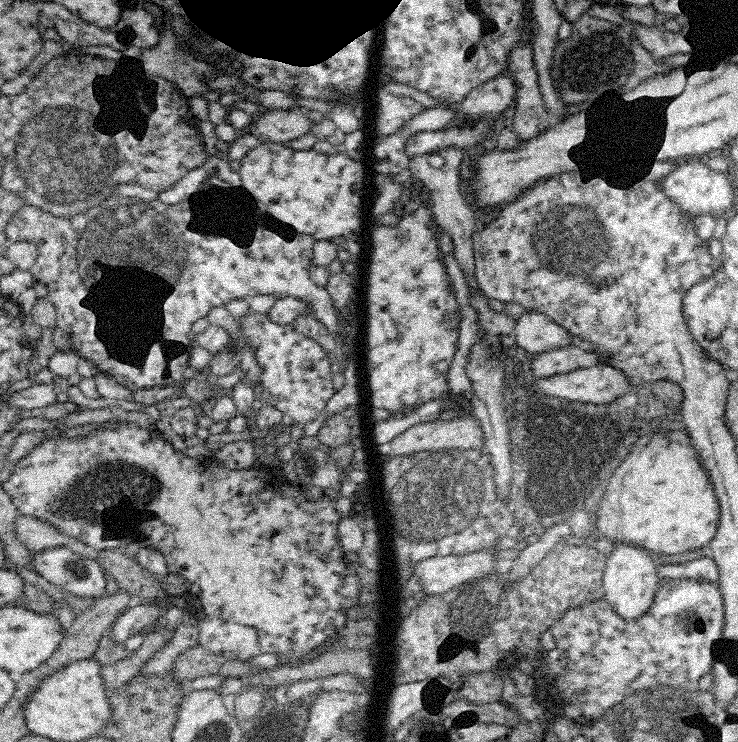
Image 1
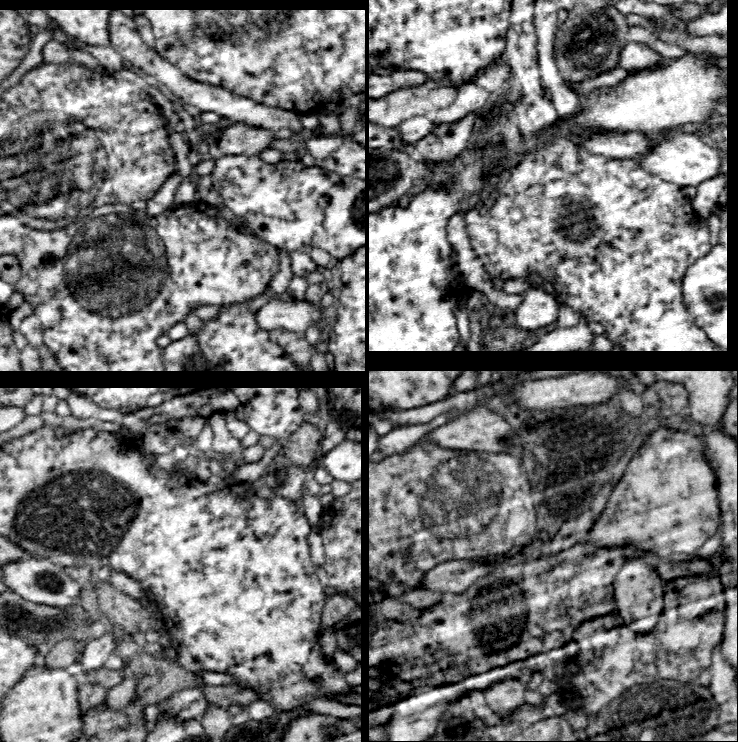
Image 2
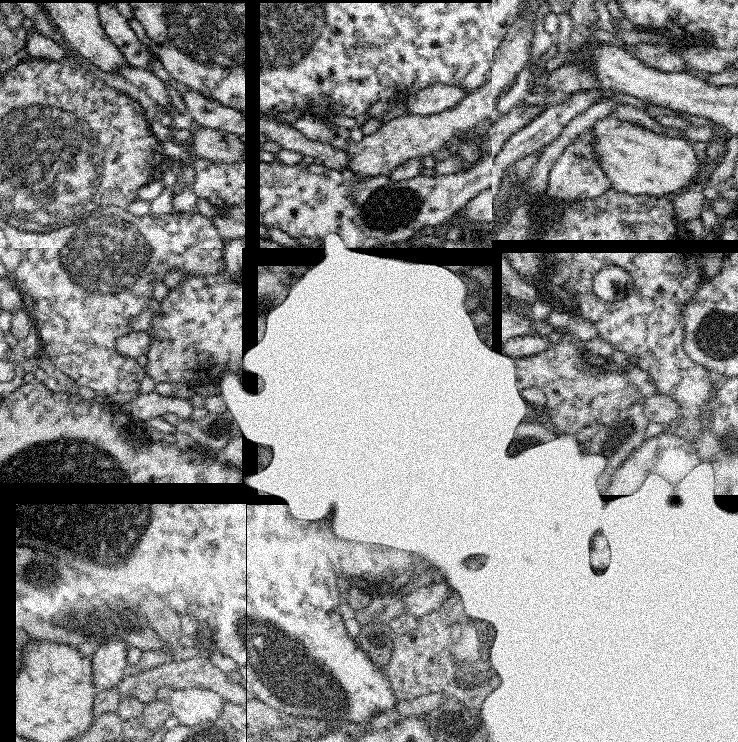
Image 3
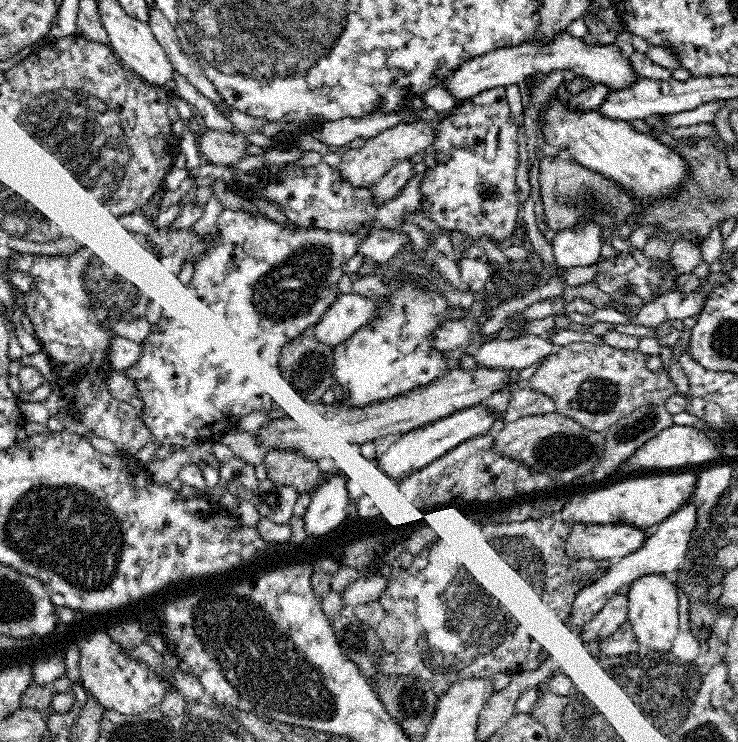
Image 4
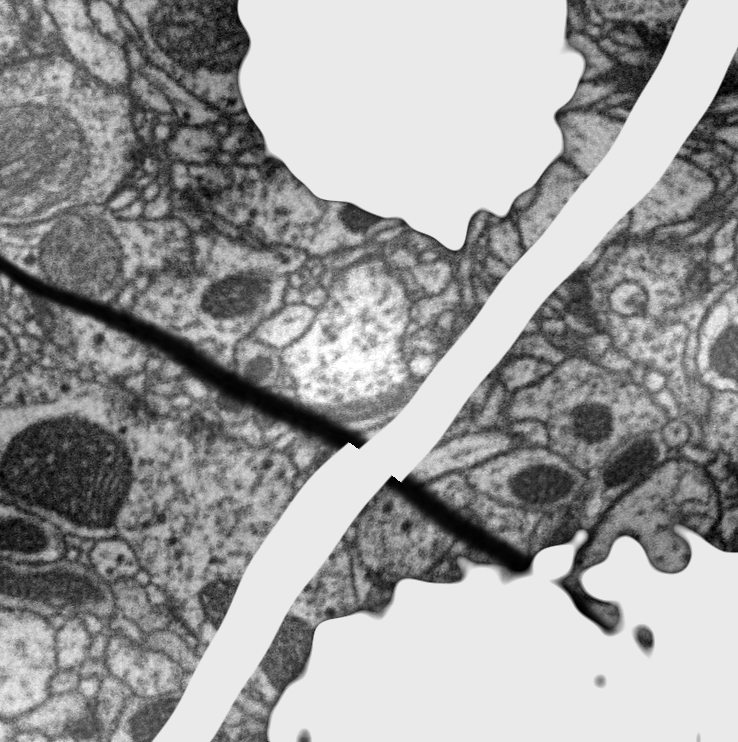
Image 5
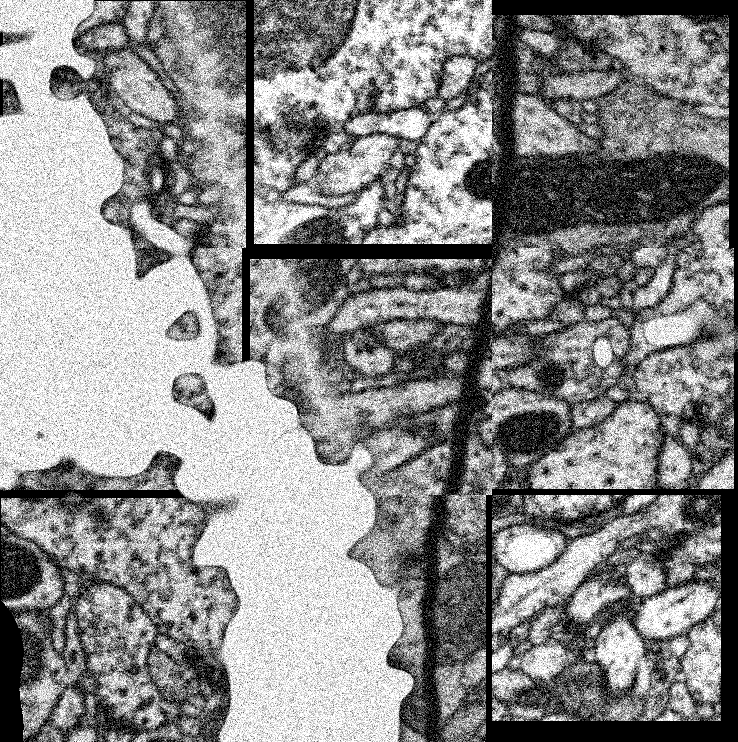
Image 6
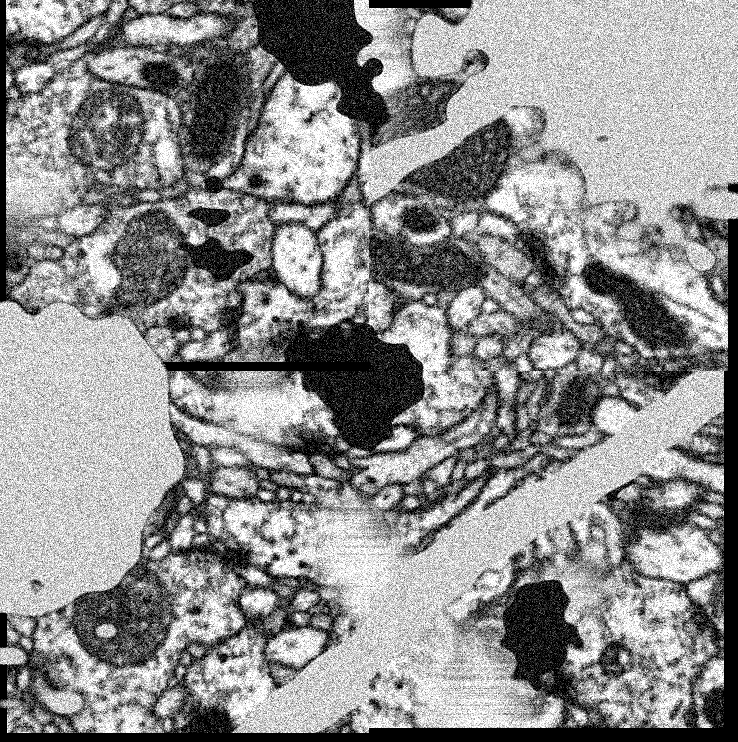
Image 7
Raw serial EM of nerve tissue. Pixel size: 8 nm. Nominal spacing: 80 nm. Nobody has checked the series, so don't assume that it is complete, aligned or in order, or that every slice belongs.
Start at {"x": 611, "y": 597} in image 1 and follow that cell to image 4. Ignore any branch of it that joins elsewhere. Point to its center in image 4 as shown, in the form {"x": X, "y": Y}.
{"x": 653, "y": 610}

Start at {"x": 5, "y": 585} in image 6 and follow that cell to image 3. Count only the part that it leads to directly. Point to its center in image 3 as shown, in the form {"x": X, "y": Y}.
{"x": 30, "y": 571}

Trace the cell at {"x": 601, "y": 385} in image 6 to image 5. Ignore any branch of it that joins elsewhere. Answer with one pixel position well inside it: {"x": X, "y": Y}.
{"x": 590, "y": 413}

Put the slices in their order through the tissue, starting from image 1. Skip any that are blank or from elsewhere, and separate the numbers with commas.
1, 2, 7, 3, 5, 4, 6

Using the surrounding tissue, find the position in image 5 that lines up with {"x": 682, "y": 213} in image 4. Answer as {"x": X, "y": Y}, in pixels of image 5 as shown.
{"x": 689, "y": 221}

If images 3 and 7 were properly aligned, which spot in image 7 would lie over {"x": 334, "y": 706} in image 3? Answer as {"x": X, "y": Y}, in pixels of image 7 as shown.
{"x": 696, "y": 354}

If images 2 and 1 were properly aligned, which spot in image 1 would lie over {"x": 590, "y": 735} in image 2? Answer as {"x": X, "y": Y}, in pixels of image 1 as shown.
{"x": 578, "y": 735}

